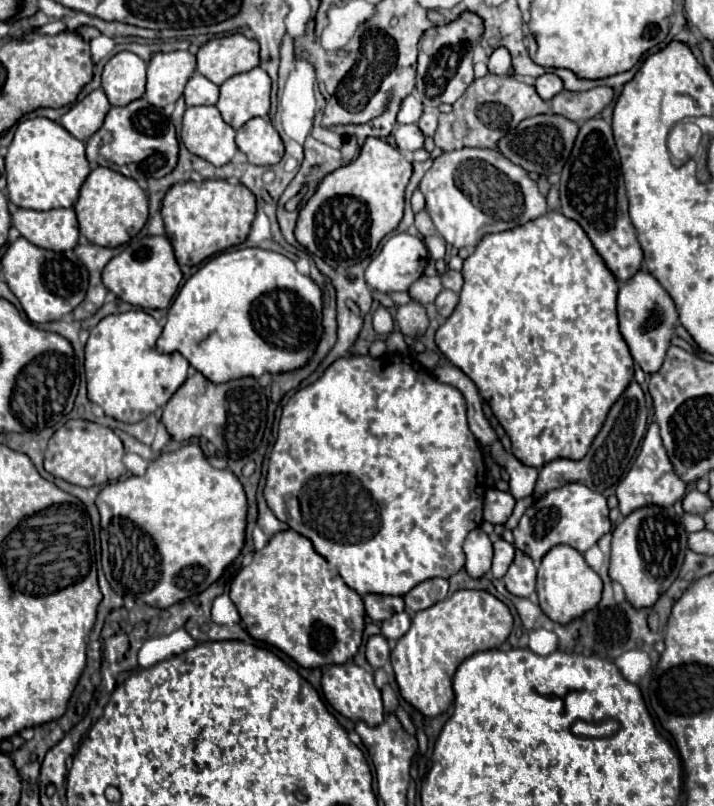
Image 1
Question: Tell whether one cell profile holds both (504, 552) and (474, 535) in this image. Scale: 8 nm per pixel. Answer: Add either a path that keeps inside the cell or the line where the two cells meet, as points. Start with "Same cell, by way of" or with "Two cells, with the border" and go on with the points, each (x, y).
Two cells, with the border (489, 576), (489, 573), (492, 568), (492, 559), (494, 556), (493, 538)

